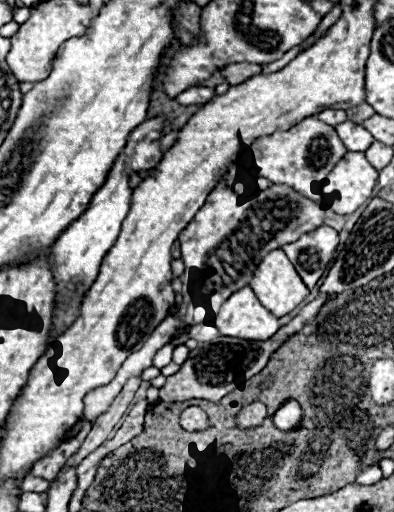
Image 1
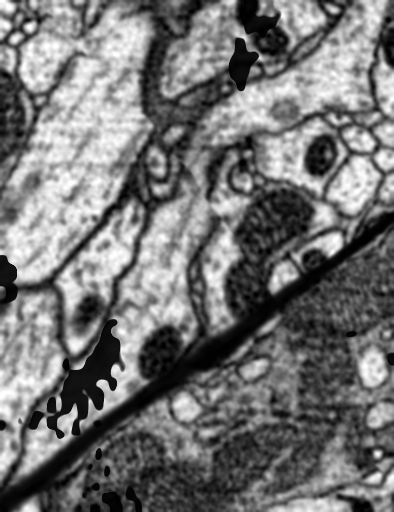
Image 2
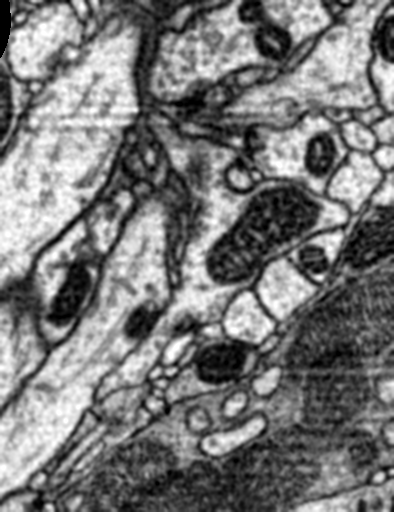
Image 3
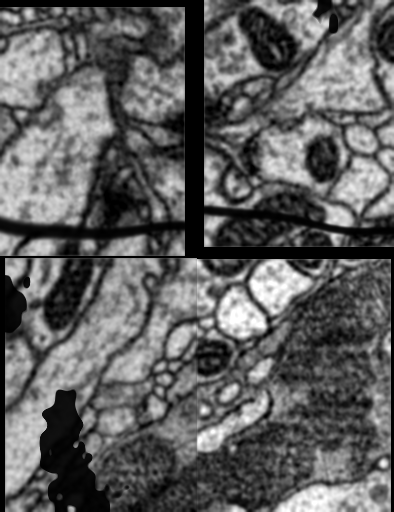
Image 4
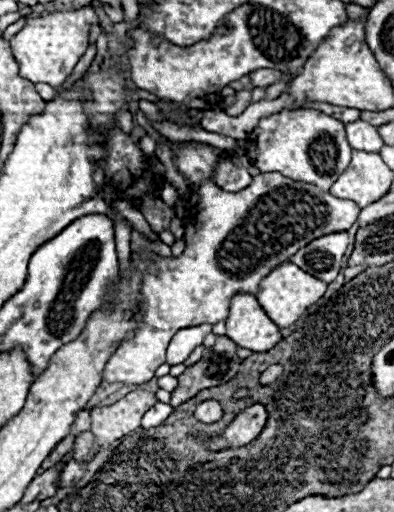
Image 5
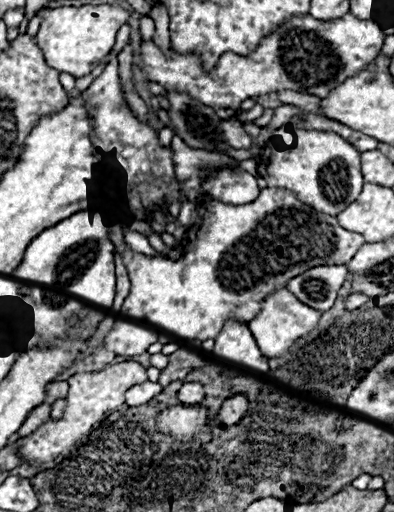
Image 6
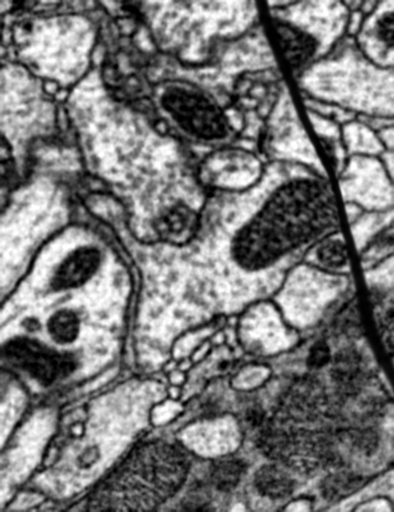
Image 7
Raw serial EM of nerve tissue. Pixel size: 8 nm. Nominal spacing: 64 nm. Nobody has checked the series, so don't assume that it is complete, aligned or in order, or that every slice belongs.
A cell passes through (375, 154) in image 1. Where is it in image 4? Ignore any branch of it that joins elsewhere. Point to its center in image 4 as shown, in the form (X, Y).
(389, 159)

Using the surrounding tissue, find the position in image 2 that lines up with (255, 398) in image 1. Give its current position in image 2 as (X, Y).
(243, 384)

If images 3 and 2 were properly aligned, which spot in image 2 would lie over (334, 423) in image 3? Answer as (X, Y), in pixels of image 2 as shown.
(331, 420)

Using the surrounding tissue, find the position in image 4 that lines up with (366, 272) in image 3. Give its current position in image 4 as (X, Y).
(358, 267)

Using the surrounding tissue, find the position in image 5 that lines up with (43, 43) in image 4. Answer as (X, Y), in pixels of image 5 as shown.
(62, 20)

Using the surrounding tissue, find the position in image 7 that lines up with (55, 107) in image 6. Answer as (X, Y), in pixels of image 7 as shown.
(43, 117)

